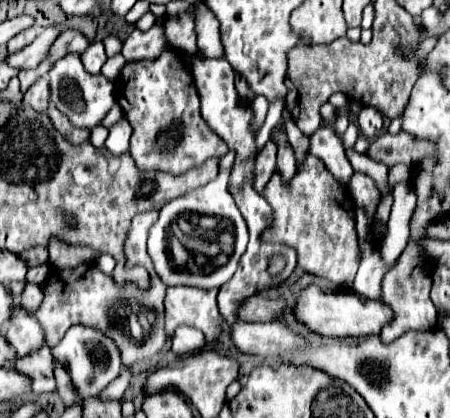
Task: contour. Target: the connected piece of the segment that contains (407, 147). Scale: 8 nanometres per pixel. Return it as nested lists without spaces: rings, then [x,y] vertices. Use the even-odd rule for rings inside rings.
[[[402,130],[396,135],[385,132],[377,136],[368,149],[368,155],[388,165],[388,169],[399,163],[416,165],[420,159],[432,157],[434,154],[432,142],[416,140]]]

